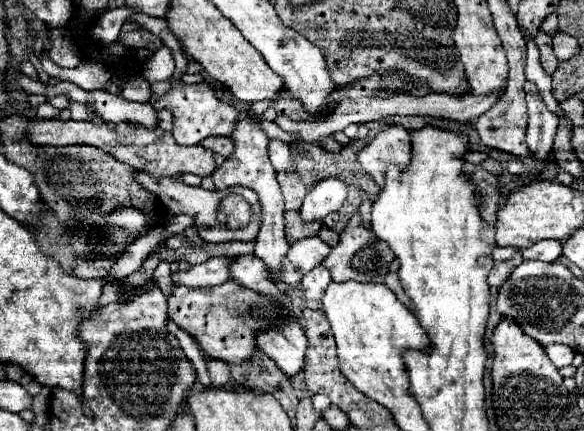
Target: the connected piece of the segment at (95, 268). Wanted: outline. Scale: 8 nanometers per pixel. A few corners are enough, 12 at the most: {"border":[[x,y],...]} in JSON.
{"border":[[116,259],[80,261],[76,277],[106,277]]}

